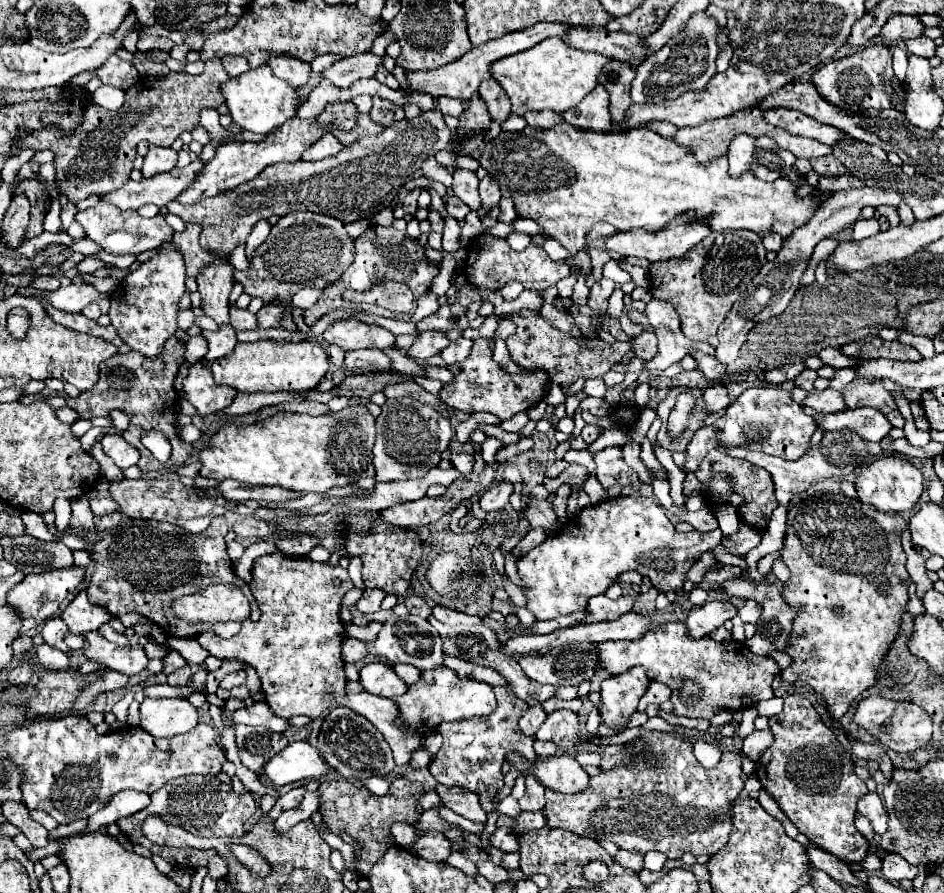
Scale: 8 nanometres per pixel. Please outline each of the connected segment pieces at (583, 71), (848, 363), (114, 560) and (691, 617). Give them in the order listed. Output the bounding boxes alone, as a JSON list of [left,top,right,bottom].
[[491,37,611,115],[819,347,855,369],[87,517,259,637],[685,601,737,639]]

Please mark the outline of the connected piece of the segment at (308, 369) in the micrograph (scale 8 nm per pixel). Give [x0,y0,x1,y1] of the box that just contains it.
[211,341,329,393]

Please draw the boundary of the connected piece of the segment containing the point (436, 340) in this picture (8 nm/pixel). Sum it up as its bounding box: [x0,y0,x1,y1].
[407,331,451,359]

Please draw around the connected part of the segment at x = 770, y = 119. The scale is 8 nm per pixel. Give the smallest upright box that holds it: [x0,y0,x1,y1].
[763,109,841,145]

